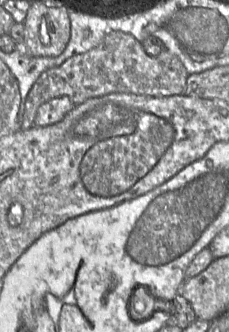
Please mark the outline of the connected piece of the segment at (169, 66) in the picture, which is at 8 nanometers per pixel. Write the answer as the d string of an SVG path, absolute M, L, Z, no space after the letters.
M120 31L110 32L95 48L74 55L60 66L41 73L28 93L20 129L31 128L38 108L56 97L67 96L77 106L90 98L110 93L153 97L184 95L188 76L181 61L168 50L164 49L159 55L152 57L143 50L141 42L130 34Z

